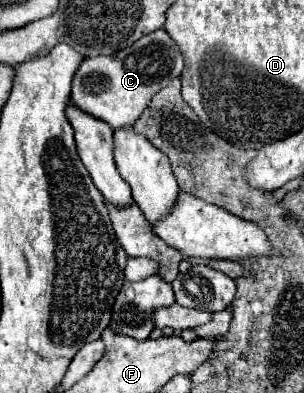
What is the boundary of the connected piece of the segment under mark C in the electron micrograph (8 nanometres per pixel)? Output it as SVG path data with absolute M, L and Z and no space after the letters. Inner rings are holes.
M155 30L139 38L133 46L117 52L115 56L95 56L85 58L79 70L75 72L71 104L85 114L107 122L113 130L131 126L153 94L177 78L183 70L183 56L177 44L165 34L165 30Z

